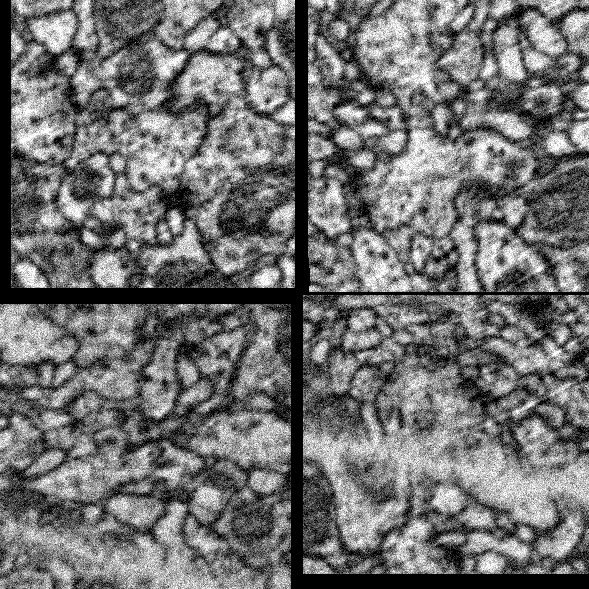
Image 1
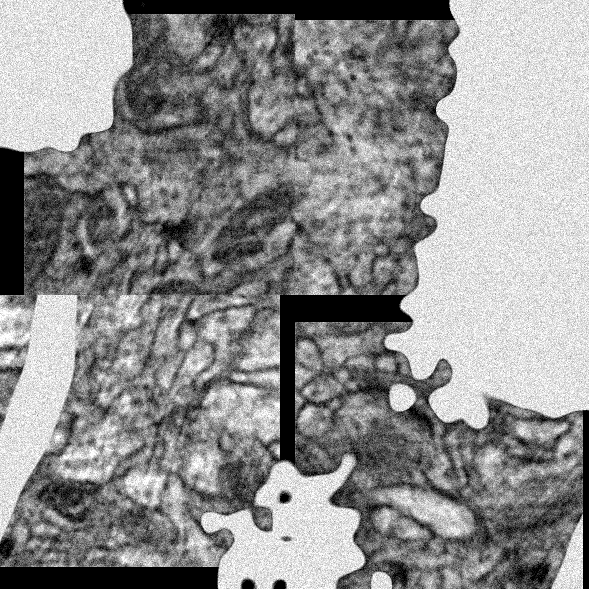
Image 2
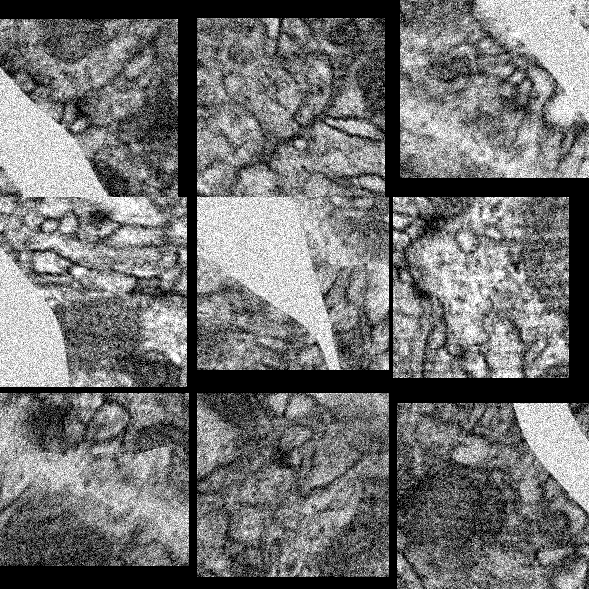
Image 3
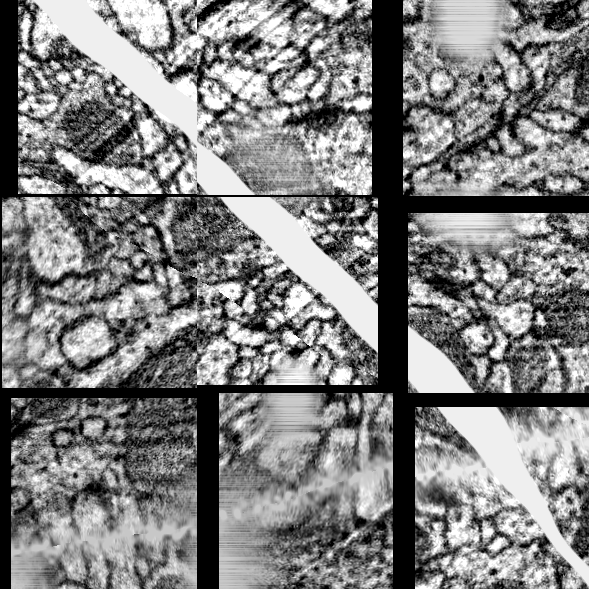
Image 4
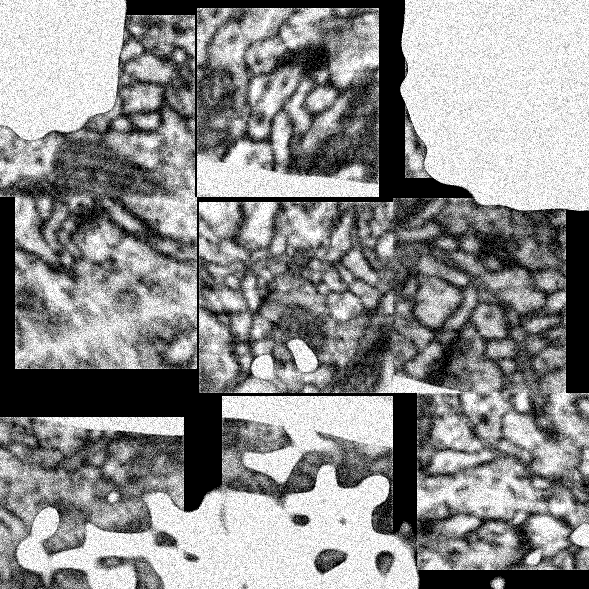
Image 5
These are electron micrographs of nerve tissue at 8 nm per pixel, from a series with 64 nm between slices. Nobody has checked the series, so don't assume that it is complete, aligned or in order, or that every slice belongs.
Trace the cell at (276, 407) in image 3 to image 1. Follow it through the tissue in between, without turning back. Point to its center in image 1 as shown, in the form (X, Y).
(446, 501)

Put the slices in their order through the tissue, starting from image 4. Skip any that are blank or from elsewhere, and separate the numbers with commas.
4, 3, 5, 2, 1

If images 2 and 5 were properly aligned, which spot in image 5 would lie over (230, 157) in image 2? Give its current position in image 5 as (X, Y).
(103, 464)

